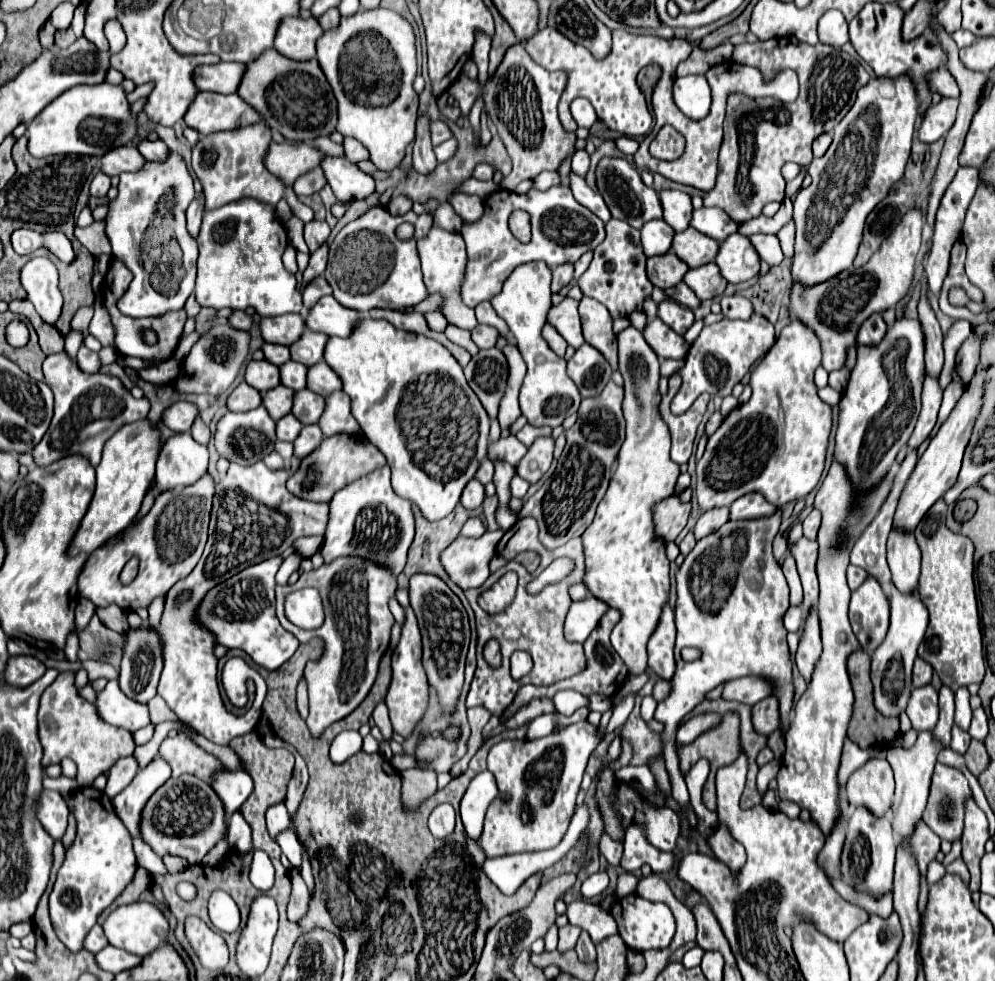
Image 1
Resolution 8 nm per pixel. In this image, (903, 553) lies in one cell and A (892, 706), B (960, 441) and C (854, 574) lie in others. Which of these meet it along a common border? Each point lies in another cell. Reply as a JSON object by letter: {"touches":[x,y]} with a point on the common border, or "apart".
{"A":{"touches":[902,593]},"B":{"touches":[902,532]},"C":"apart"}

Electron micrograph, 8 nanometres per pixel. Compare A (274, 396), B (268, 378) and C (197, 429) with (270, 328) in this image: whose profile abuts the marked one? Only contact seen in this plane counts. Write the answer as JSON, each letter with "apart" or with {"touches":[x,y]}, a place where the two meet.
{"A":"apart","B":"apart","C":"apart"}

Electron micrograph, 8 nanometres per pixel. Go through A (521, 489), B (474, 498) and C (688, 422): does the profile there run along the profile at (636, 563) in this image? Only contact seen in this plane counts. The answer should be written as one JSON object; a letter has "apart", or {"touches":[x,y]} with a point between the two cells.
{"A":"apart","B":"apart","C":{"touches":[668,431]}}

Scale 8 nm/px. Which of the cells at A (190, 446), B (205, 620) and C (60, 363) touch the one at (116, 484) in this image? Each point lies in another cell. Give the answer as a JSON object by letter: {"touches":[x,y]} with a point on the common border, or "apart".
{"A":{"touches":[156,462]},"B":"apart","C":{"touches":[115,433]}}

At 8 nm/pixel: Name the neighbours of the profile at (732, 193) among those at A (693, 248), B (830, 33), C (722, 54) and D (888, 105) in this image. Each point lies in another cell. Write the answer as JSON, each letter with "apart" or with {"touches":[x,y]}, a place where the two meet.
{"A":"apart","B":{"touches":[830,45]},"C":{"touches":[732,50]},"D":{"touches":[852,105]}}

